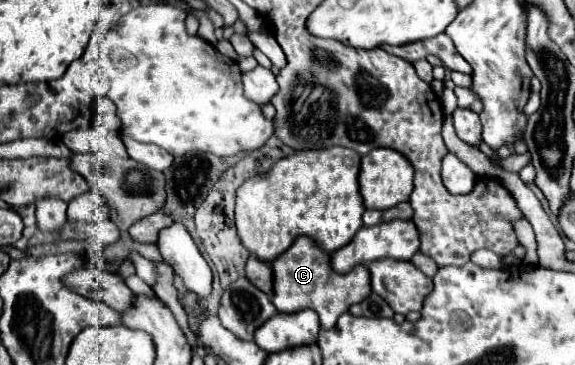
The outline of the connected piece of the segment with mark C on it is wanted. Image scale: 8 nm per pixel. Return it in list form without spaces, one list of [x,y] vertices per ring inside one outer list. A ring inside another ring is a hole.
[[[297,237],[293,245],[281,253],[273,263],[273,297],[271,303],[279,313],[297,313],[301,309],[313,309],[319,315],[323,329],[333,329],[337,317],[343,315],[353,303],[361,303],[371,293],[369,271],[357,265],[353,271],[339,275],[331,269],[329,255],[321,253],[309,237]]]

